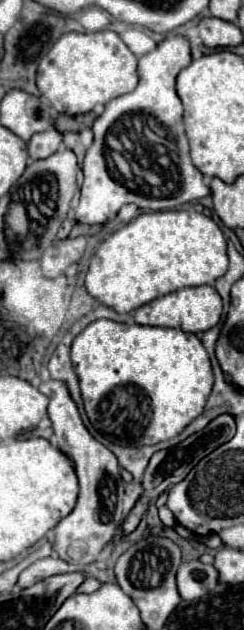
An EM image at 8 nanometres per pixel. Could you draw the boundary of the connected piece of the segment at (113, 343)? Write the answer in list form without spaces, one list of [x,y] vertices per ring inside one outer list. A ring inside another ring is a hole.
[[[91,322],[71,344],[85,412],[93,428],[121,446],[149,446],[177,436],[205,408],[213,370],[201,340],[179,328]]]

